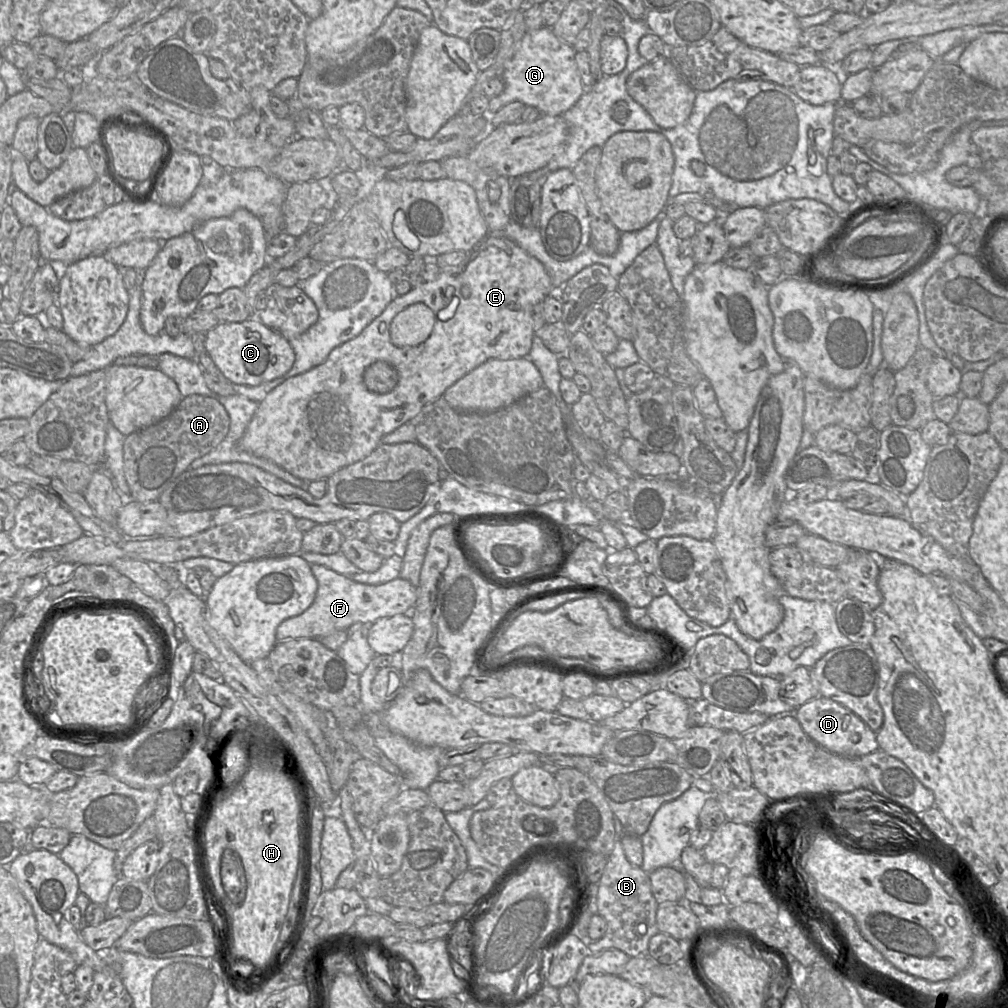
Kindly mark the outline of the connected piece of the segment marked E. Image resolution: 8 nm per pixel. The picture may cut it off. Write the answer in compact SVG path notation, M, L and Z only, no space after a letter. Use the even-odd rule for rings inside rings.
M487 236L482 242L467 252L465 260L460 265L450 269L441 269L438 276L433 281L424 282L419 286L411 288L408 293L396 296L386 306L383 312L366 326L359 335L334 348L323 363L304 373L288 378L282 384L271 390L259 403L256 413L248 424L244 435L239 440L239 447L251 454L273 461L278 466L304 481L327 480L338 470L360 461L371 454L381 443L382 438L386 434L391 433L402 424L408 422L411 418L416 416L426 404L443 396L448 387L479 365L490 359L509 360L526 357L532 348L532 341L535 335L532 309L537 303L543 302L544 299L552 293L556 293L556 291L553 288L551 277L539 260L530 256L514 241L507 237ZM453 297L459 299L459 305L454 316L447 321L437 319L436 315L438 312L445 308ZM415 303L424 303L434 312L435 324L433 330L428 339L418 346L397 347L390 339L391 322L399 312ZM381 323L386 325L385 331L382 333L379 331Z

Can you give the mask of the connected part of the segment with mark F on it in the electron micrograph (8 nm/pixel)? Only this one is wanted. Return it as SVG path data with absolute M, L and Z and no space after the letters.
M310 565L312 574L317 580L316 597L303 613L280 623L276 630L277 642L297 638L321 639L335 632L348 630L354 625L371 625L380 618L410 614L417 601L418 588L401 577L384 584L367 585L325 566Z

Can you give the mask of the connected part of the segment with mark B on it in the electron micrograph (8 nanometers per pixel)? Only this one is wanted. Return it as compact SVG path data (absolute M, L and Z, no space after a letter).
M615 840L614 848L607 857L606 866L598 881L597 913L605 919L606 931L600 939L588 944L588 950L589 953L601 953L616 948L629 957L649 956L649 940L659 932L656 924L659 904L651 891L649 873L627 860L620 840Z

